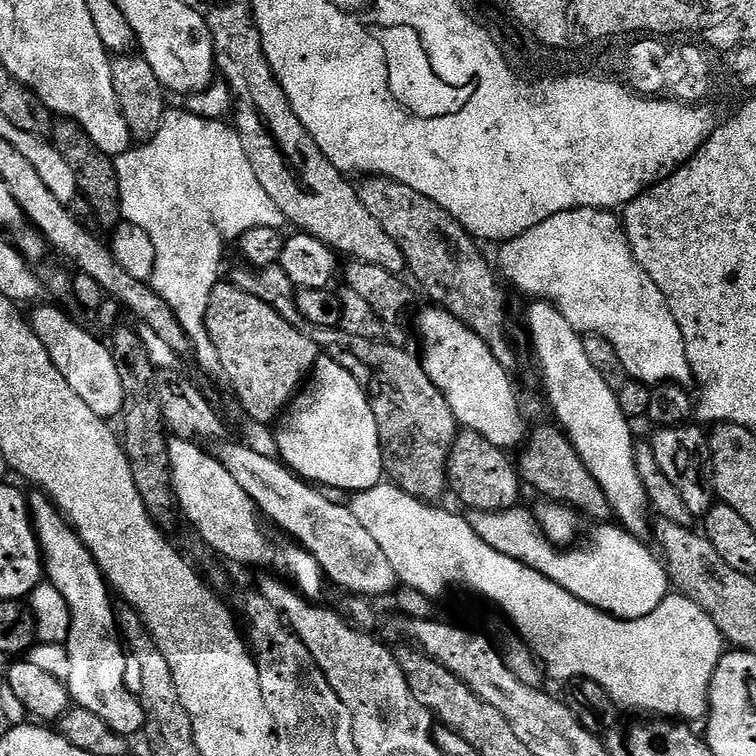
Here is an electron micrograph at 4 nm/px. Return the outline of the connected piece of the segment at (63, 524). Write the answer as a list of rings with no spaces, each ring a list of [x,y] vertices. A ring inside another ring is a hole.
[[[36,494],[33,500],[31,497],[30,519],[47,583],[60,593],[71,616],[66,641],[66,687],[71,703],[96,715],[117,735],[131,738],[141,731],[143,716],[139,704],[124,685],[124,649],[118,635],[118,616],[115,611],[112,613],[110,589],[72,525],[51,500],[42,494]]]

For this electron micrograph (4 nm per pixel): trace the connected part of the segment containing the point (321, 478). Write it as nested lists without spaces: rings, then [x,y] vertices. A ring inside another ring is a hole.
[[[317,355],[316,365],[312,368],[306,383],[292,397],[275,428],[276,448],[280,451],[279,459],[295,475],[313,485],[323,486],[325,489],[345,488],[348,494],[355,494],[365,492],[367,488],[373,488],[381,483],[385,475],[384,453],[380,447],[378,426],[374,422],[368,396],[360,383],[346,370],[342,370],[342,366],[338,366],[338,362],[334,362],[329,356]]]

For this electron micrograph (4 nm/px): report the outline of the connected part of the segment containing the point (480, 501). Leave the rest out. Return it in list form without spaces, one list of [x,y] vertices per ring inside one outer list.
[[[457,431],[456,442],[448,455],[447,487],[472,512],[505,512],[521,503],[522,481],[517,465],[508,461],[509,453],[494,446],[482,434]]]

